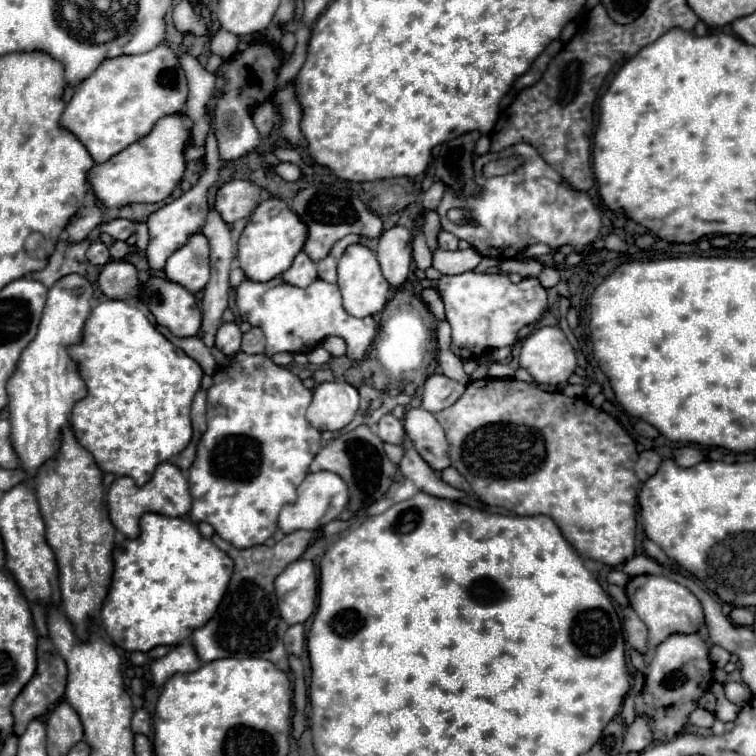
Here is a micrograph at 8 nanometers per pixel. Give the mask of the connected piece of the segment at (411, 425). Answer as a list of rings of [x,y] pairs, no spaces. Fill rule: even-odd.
[[[408,409],[404,417],[406,437],[412,441],[420,457],[434,469],[442,471],[450,467],[448,441],[444,437],[442,425],[436,421],[434,413],[426,409]]]

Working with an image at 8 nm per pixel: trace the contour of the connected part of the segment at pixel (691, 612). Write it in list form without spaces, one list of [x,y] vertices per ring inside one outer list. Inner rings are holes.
[[[638,575],[632,577],[626,585],[626,593],[632,609],[648,627],[648,649],[656,649],[666,637],[674,633],[696,633],[704,623],[704,611],[698,597],[684,585],[670,581],[668,577],[656,575]]]

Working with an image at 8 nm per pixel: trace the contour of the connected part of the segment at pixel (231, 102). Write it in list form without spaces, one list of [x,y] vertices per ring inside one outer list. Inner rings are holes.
[[[264,41],[264,43],[252,43],[246,51],[236,53],[232,59],[224,61],[224,65],[218,69],[218,75],[226,77],[226,85],[224,95],[216,105],[212,127],[216,129],[222,159],[226,161],[238,159],[260,143],[260,133],[252,123],[252,107],[270,99],[270,95],[274,93],[276,71],[280,69],[280,65],[282,59],[278,57],[278,51],[274,51],[274,47],[270,47]]]

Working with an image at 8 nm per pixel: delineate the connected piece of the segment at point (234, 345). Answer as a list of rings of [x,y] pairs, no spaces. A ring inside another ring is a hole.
[[[222,323],[222,327],[218,329],[216,333],[216,347],[232,357],[240,351],[240,345],[242,345],[242,331],[238,329],[236,323]]]

